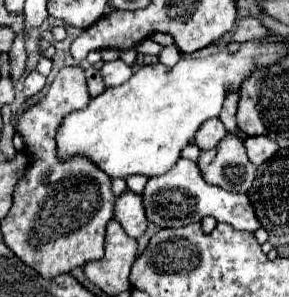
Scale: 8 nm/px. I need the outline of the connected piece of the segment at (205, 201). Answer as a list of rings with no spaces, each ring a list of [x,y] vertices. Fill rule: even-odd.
[[[178,159],[176,165],[164,175],[148,179],[142,191],[142,201],[144,201],[148,221],[160,229],[198,223],[206,215],[214,217],[218,223],[228,223],[240,231],[260,229],[258,219],[254,219],[254,209],[250,207],[250,199],[244,193],[224,191],[216,185],[208,185],[200,175],[198,165],[190,159]]]

